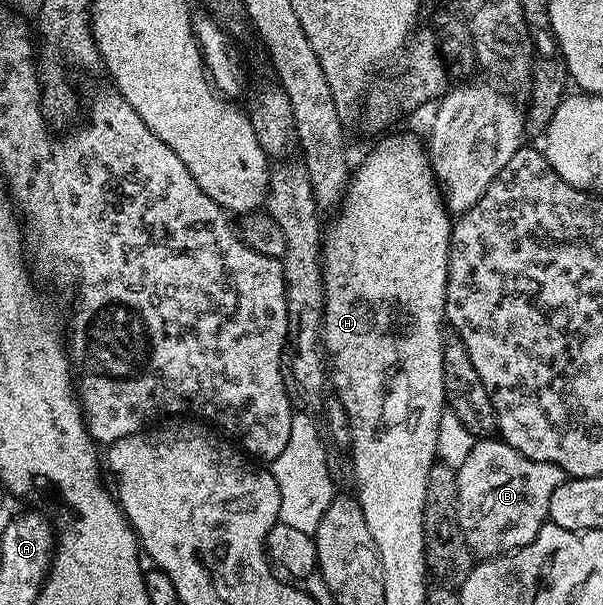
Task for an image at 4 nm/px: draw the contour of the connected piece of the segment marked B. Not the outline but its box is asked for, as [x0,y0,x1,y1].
[457,438,565,558]

